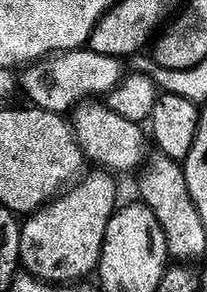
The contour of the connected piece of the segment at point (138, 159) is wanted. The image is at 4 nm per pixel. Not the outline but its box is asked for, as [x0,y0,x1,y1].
[70,98,146,174]

